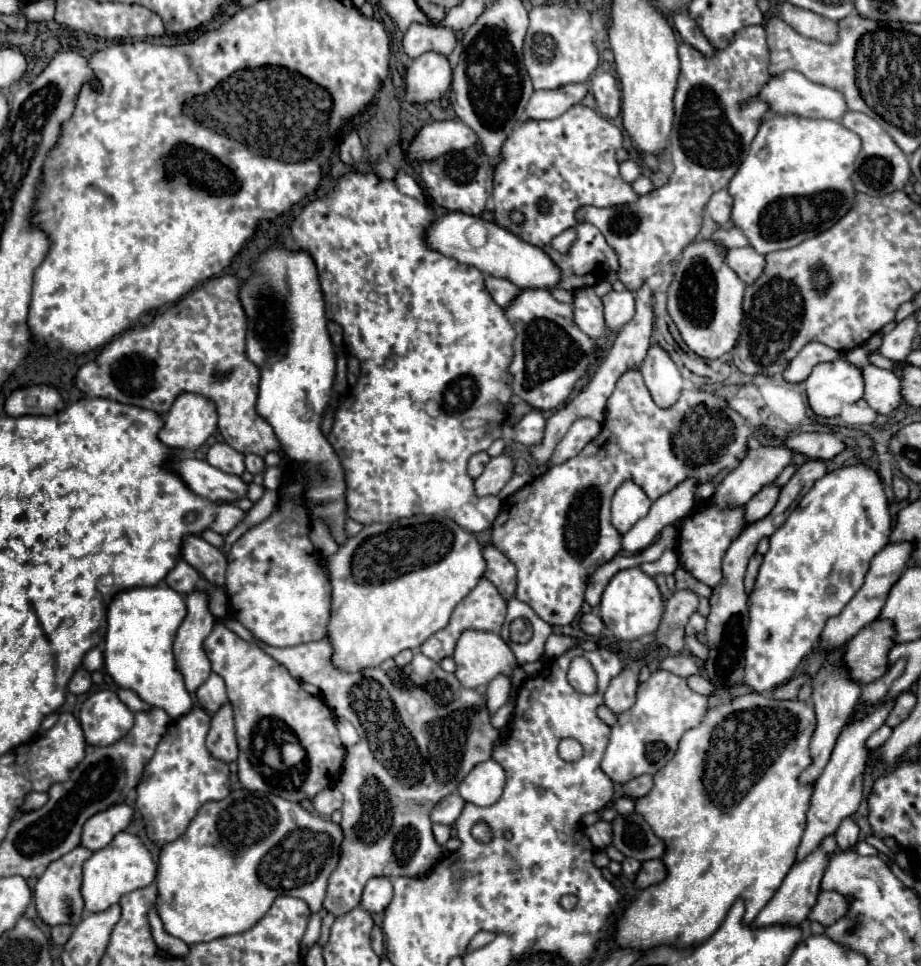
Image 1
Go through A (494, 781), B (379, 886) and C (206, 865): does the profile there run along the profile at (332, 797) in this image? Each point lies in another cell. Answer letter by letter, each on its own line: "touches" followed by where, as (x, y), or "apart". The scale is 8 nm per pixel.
A: apart
B: apart
C: touches (319, 814)

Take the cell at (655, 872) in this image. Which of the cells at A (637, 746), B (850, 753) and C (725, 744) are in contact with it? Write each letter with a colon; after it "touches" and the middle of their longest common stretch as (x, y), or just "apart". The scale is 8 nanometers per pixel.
A: apart
B: apart
C: touches (660, 879)

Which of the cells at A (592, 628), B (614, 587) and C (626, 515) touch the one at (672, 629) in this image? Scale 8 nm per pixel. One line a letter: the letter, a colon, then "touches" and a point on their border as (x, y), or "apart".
A: apart
B: touches (661, 618)
C: apart

